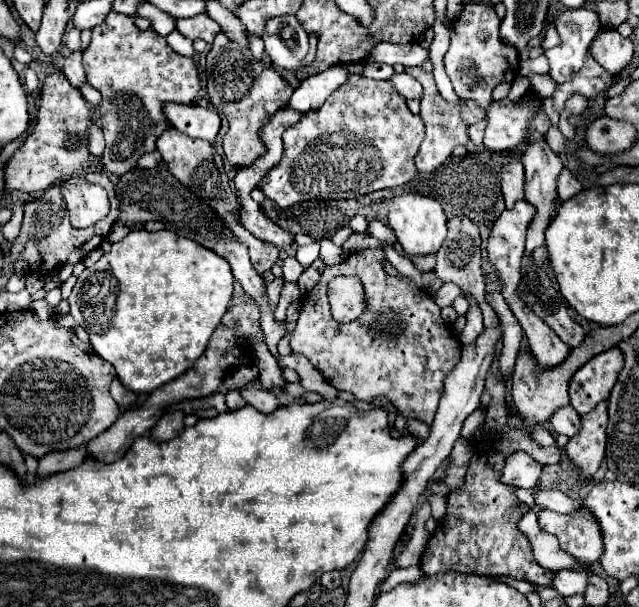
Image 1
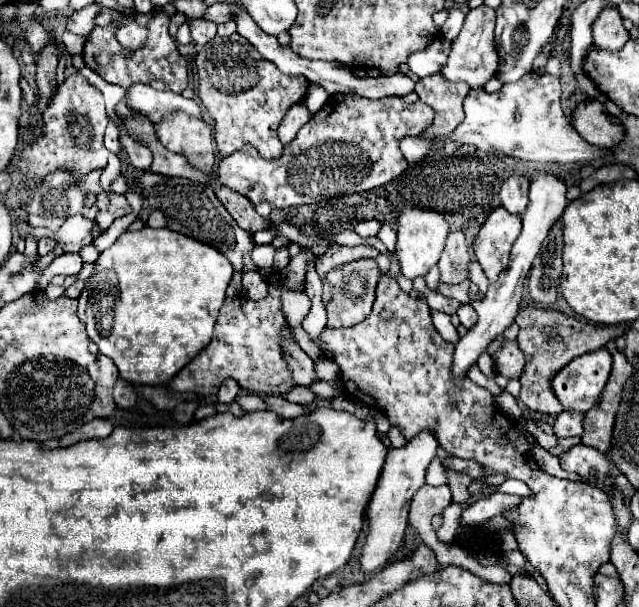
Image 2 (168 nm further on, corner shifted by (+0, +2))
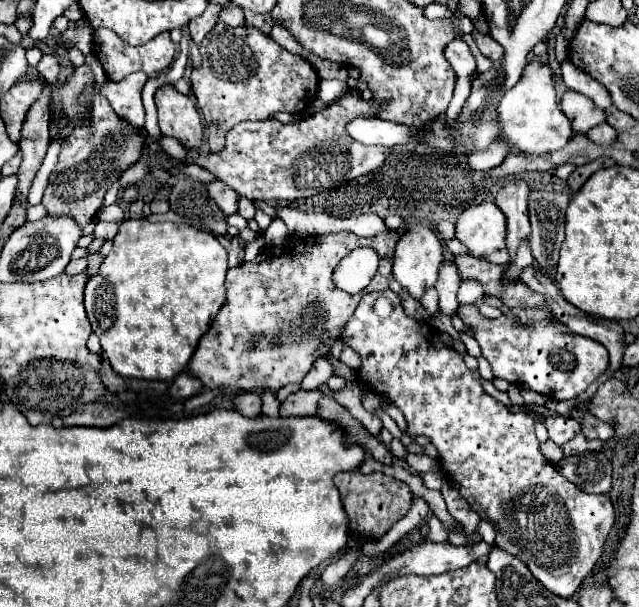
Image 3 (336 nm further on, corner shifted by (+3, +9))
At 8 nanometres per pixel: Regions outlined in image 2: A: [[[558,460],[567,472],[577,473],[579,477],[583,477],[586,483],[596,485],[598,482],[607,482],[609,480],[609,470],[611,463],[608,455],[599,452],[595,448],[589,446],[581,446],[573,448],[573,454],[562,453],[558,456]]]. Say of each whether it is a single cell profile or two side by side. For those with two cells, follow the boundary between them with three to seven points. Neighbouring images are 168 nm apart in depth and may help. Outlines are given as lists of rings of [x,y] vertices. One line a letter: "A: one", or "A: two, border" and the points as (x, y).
A: one

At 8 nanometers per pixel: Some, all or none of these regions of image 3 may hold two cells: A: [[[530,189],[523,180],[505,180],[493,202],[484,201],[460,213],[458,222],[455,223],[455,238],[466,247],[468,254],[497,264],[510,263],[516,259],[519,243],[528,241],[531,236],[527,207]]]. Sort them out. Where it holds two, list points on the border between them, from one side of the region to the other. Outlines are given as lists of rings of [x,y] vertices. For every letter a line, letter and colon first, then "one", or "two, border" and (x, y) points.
A: two, border (492, 202), (499, 208), (505, 219), (505, 246), (510, 260)

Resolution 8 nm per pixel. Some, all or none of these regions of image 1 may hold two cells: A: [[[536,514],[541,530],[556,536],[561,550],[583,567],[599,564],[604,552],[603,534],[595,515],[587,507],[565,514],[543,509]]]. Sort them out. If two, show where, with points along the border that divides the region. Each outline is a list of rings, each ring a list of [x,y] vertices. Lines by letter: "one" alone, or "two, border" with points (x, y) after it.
A: one

